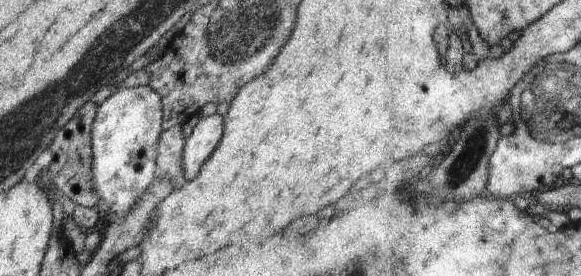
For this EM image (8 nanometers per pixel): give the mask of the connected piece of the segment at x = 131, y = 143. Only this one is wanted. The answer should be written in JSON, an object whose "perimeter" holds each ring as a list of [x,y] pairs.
{"perimeter":[[[122,86],[97,106],[91,125],[91,184],[102,214],[124,219],[158,176],[155,162],[160,134],[164,131],[160,96],[149,86]]]}

